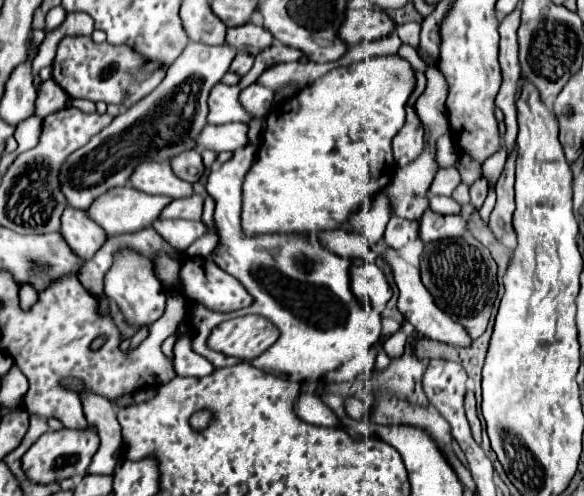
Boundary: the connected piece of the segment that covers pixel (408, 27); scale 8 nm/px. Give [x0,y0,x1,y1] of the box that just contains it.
[396,22,420,48]

